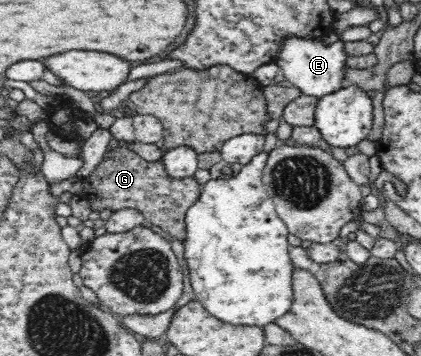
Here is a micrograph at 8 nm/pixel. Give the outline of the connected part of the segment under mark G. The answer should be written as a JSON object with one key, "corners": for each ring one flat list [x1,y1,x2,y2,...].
{"corners":[[124,145,106,150,102,161,82,180,82,189,73,197,82,198,92,211,134,209,144,220,157,225,168,242,185,240,185,215,201,194,202,185,192,177,170,177,162,159,145,161,134,150]]}

